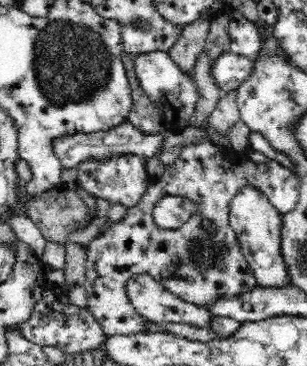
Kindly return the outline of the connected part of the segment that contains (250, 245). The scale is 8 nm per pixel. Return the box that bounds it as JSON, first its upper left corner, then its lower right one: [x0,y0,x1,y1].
[230,184,286,286]

